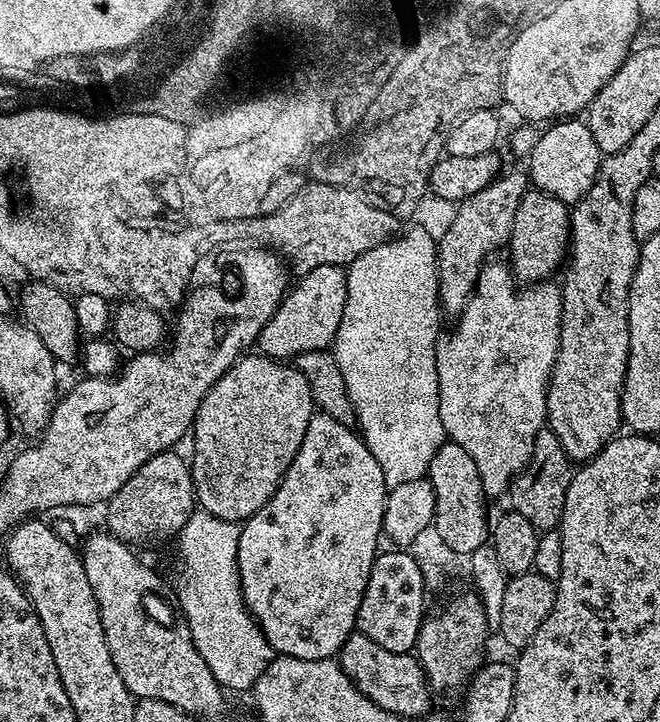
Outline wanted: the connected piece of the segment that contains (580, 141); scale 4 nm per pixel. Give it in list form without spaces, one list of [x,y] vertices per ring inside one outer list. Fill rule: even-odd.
[[[564,118],[545,128],[548,129],[537,135],[534,150],[526,158],[526,171],[531,183],[564,204],[577,204],[586,190],[594,186],[600,172],[602,154],[598,142],[594,142],[594,134],[590,134],[587,123],[580,118]]]

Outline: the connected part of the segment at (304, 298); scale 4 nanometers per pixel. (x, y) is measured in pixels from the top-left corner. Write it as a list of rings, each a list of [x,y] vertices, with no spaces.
[[[341,265],[318,266],[303,273],[300,280],[291,285],[284,300],[274,310],[270,322],[262,326],[258,348],[263,355],[281,362],[306,354],[310,350],[328,350],[333,347],[342,314],[346,310],[347,271]]]

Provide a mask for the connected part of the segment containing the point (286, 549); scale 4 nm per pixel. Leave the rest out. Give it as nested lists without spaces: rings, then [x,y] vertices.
[[[322,411],[313,414],[310,426],[306,426],[306,438],[302,438],[302,446],[298,454],[294,454],[294,462],[290,470],[286,470],[283,482],[278,486],[278,490],[274,490],[274,494],[266,502],[266,506],[262,506],[262,510],[243,521],[238,538],[238,574],[242,598],[248,613],[254,617],[256,625],[262,630],[262,634],[276,654],[312,660],[333,659],[346,642],[346,638],[350,638],[352,633],[357,631],[358,606],[362,606],[362,594],[366,594],[366,582],[370,578],[370,570],[381,547],[379,544],[384,531],[384,503],[388,501],[388,489],[382,478],[382,466],[378,466],[374,454],[370,454],[361,437],[353,429],[342,426],[342,422],[334,422],[330,414]]]

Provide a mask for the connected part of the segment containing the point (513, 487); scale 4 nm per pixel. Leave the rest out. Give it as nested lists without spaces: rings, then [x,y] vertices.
[[[549,427],[543,428],[534,442],[534,454],[530,462],[514,477],[510,485],[510,497],[514,510],[528,519],[537,533],[550,532],[560,527],[562,510],[566,502],[566,490],[572,481],[574,468],[567,454],[562,450],[562,442]]]

